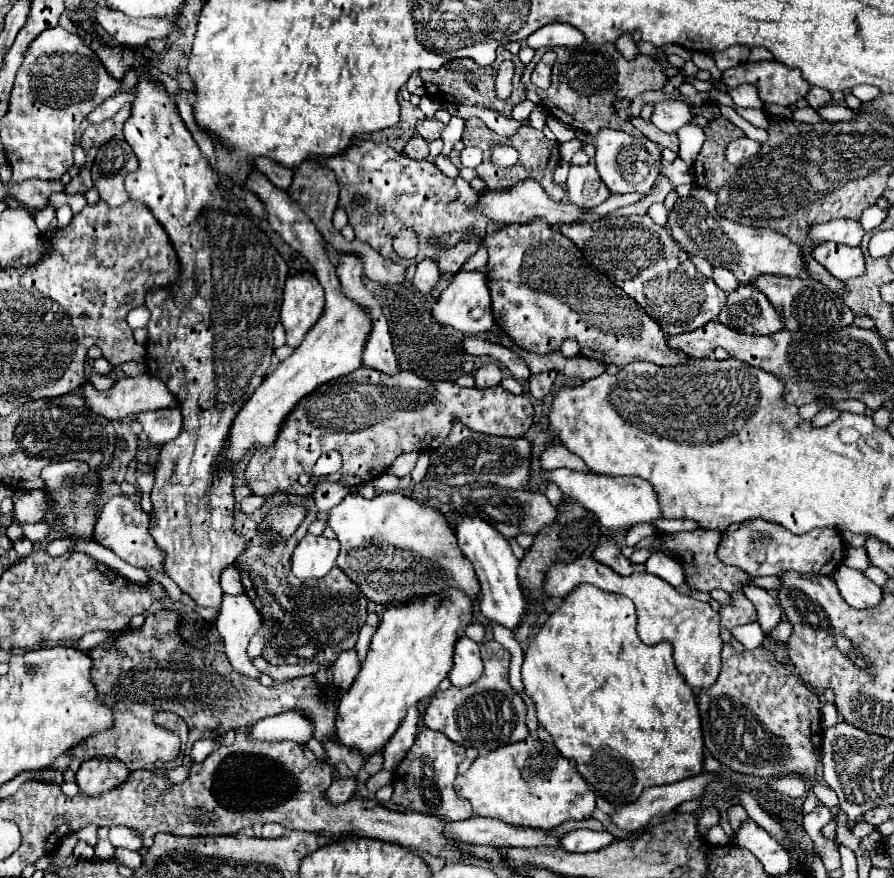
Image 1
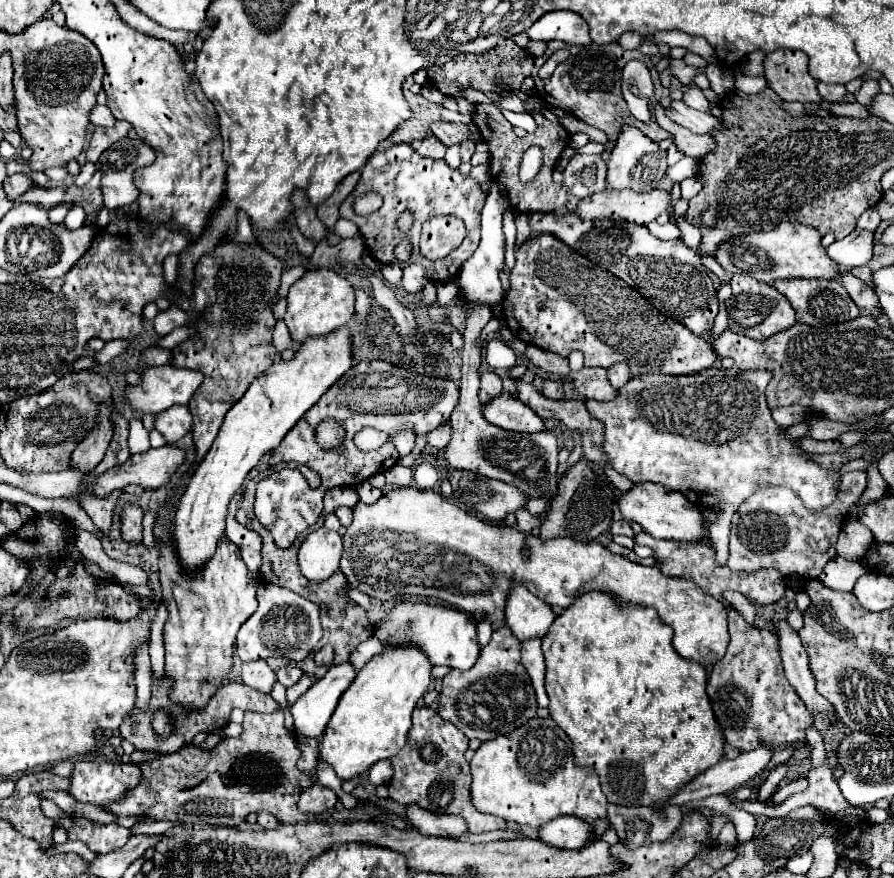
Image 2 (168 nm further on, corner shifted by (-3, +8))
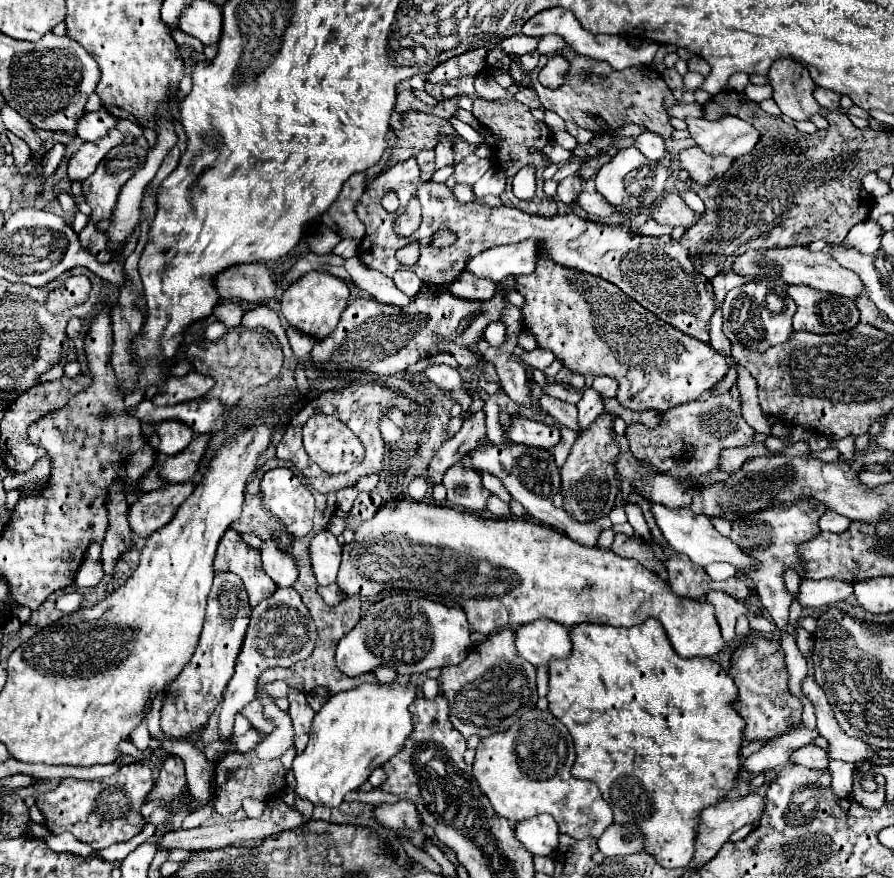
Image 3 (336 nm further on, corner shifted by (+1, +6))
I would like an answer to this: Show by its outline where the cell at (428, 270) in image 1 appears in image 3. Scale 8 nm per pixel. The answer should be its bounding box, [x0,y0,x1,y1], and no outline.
[392,268,422,296]

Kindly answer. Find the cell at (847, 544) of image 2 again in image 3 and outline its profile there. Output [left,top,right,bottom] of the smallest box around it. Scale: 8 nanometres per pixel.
[820,510,850,534]

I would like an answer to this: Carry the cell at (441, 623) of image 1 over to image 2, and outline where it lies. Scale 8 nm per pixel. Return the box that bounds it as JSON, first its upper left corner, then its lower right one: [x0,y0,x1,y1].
[318,648,430,780]

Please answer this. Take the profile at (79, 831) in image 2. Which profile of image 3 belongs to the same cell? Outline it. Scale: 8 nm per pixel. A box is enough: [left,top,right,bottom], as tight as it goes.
[36,764,154,850]

